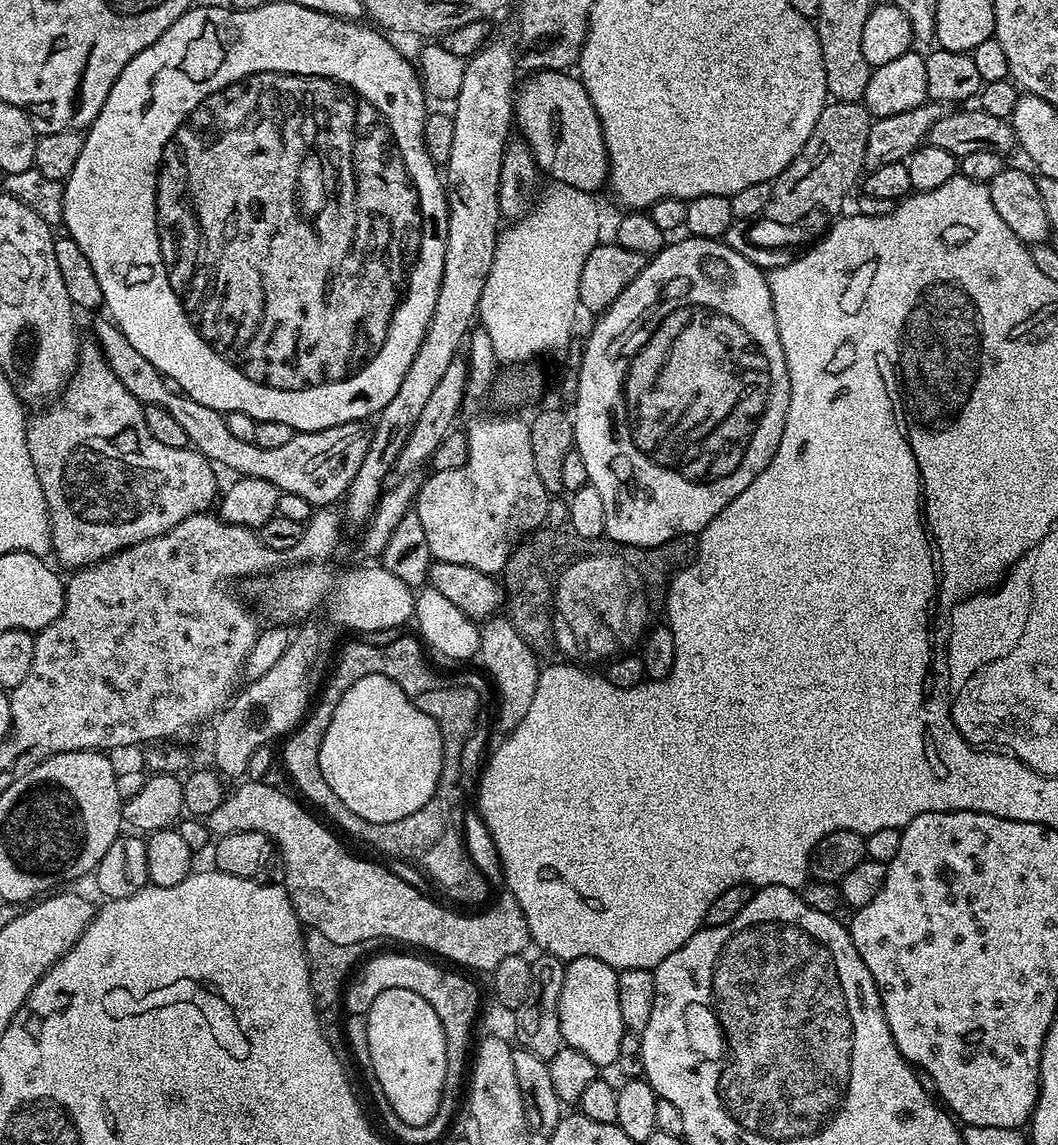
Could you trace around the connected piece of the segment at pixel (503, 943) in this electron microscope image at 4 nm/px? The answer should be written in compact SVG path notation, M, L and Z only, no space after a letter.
M263 780L240 782L233 788L236 789L233 792L231 789L225 795L222 806L218 806L218 810L214 810L206 818L211 835L219 838L226 834L238 834L242 830L258 830L266 834L278 849L278 856L284 859L284 868L288 873L285 874L284 880L282 879L282 884L288 889L288 896L301 925L326 935L331 942L357 944L367 936L400 936L401 945L417 944L420 948L429 948L456 964L477 968L484 974L491 973L492 969L498 966L498 962L502 962L502 958L521 955L525 951L524 947L529 947L526 917L511 892L501 891L500 901L481 916L459 916L458 913L435 904L430 897L423 896L414 885L407 884L390 869L383 868L372 860L359 860L354 853L347 852L343 842L339 840L341 837L327 823L319 824L311 816L313 813L295 795L274 790L274 786L266 786Z

